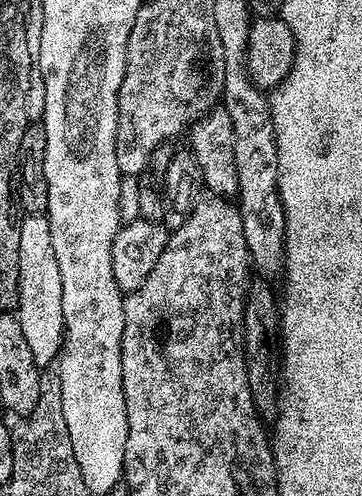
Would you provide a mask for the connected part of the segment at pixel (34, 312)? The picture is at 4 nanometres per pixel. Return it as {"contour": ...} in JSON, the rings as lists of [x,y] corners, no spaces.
{"contour":[[[46,213],[29,214],[20,221],[21,248],[19,249],[19,305],[17,317],[21,332],[29,344],[31,361],[41,368],[54,363],[63,348],[63,313],[61,312],[61,268],[57,268],[57,255],[53,252],[53,232]]]}

